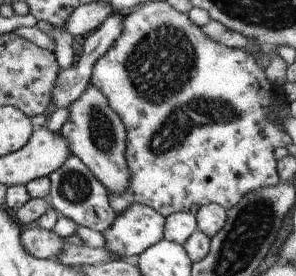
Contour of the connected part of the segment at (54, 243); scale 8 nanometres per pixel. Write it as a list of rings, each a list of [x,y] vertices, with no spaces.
[[[36,224],[23,229],[20,241],[26,253],[38,259],[56,257],[65,244],[63,238],[54,231]]]

